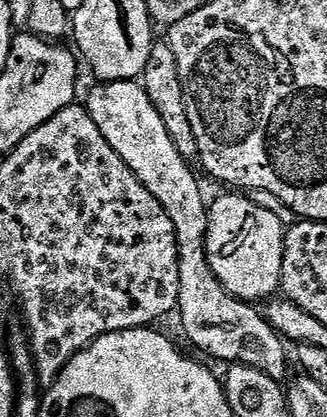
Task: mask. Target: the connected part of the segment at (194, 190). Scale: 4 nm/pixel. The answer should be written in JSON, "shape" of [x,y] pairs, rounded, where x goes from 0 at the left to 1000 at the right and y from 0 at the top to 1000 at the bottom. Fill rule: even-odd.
{"shape":[[[407,192],[398,197],[324,197],[297,204],[297,216],[272,230],[269,245],[263,242],[263,261],[287,288],[287,297],[300,297],[300,317],[312,317],[312,326],[324,326],[324,336],[336,345],[336,355],[349,355],[349,365],[361,365],[361,374],[373,374],[373,384],[385,384],[385,393],[398,403],[398,412],[410,412],[410,422],[422,422],[422,432],[434,432],[434,441],[456,460],[483,480],[483,489],[495,489],[495,499],[520,518],[520,528],[532,537],[532,556],[538,559],[538,580],[550,590],[544,595],[544,662],[550,664],[550,679],[544,681],[544,755],[550,753],[550,772],[563,779],[563,801],[615,839],[624,849],[639,849],[648,859],[664,859],[673,868],[691,868],[688,873],[734,871],[740,875],[758,875],[777,880],[777,885],[795,885],[798,892],[826,899],[838,909],[865,909],[865,897],[881,887],[881,849],[869,842],[875,820],[859,803],[847,801],[820,770],[807,765],[804,751],[780,731],[761,729],[716,712],[709,705],[694,705],[679,691],[679,681],[654,662],[654,652],[642,643],[642,624],[636,621],[636,607],[624,600],[630,595],[630,566],[636,564],[636,506],[642,501],[639,487],[624,487],[624,465],[612,458],[612,436],[599,429],[599,417],[584,408],[578,381],[569,381],[550,372],[544,355],[532,350],[532,336],[520,331],[520,317],[508,312],[508,297],[495,297],[495,278],[483,278],[483,259],[471,259],[471,249],[459,249],[459,230],[446,230],[437,204],[425,194]]]}

